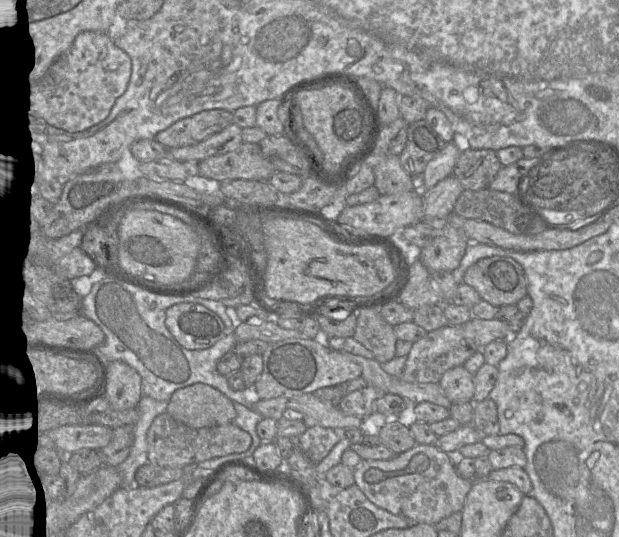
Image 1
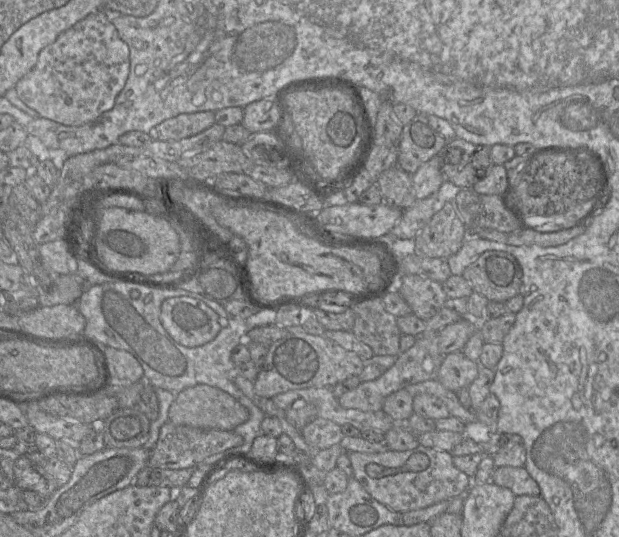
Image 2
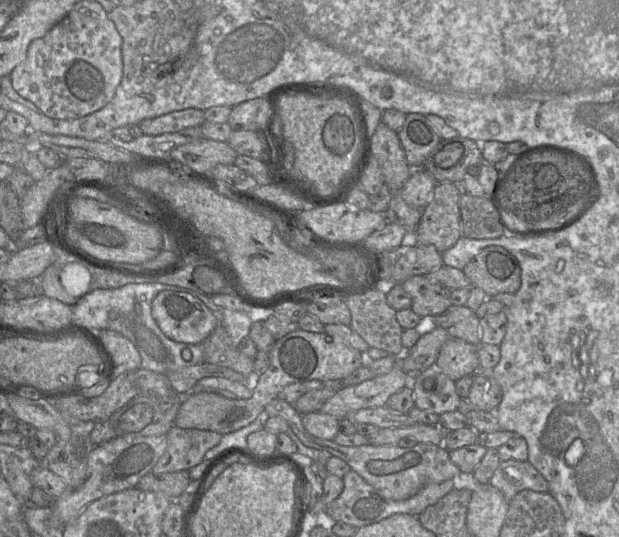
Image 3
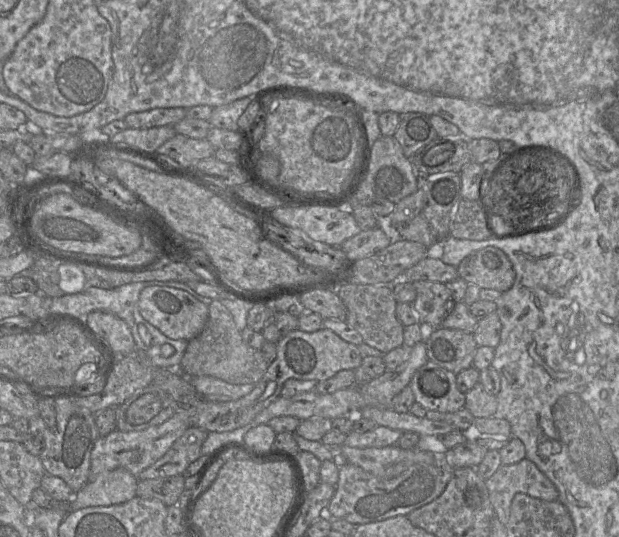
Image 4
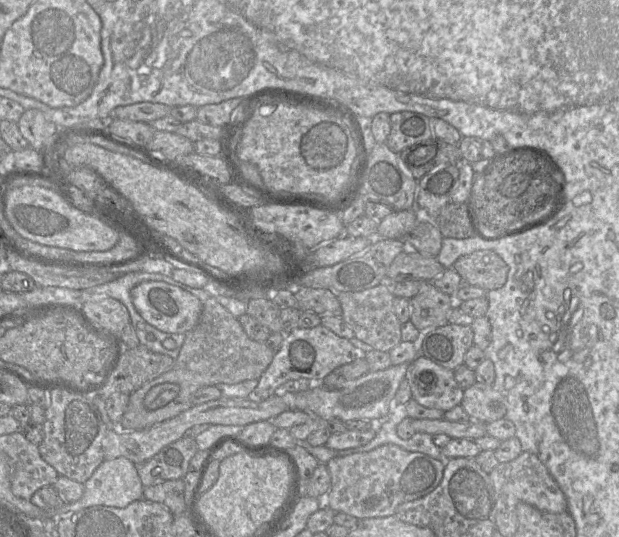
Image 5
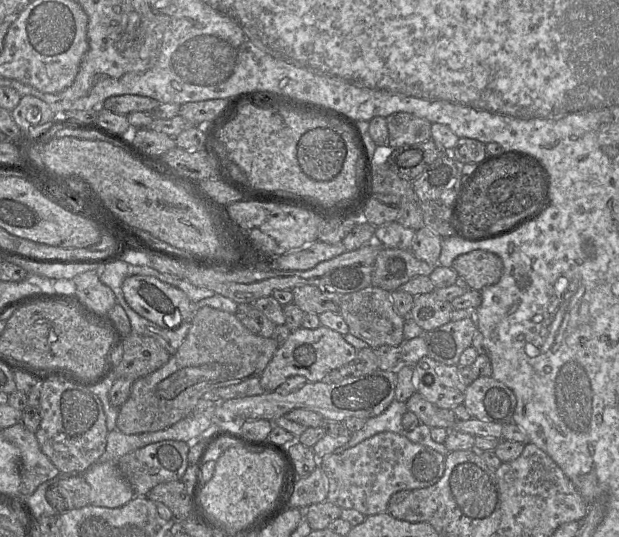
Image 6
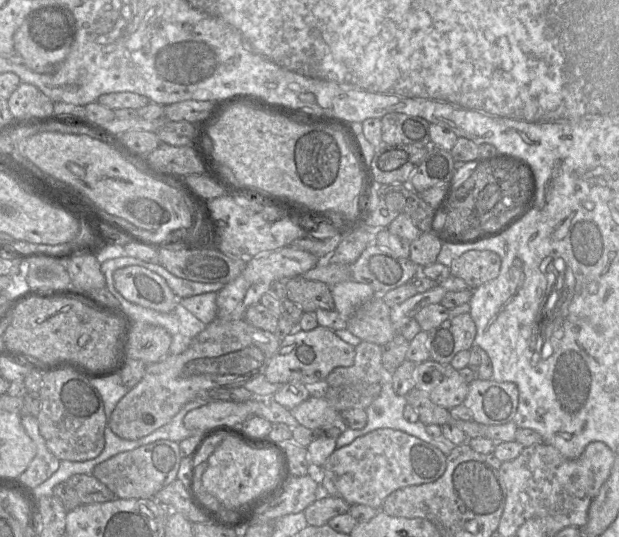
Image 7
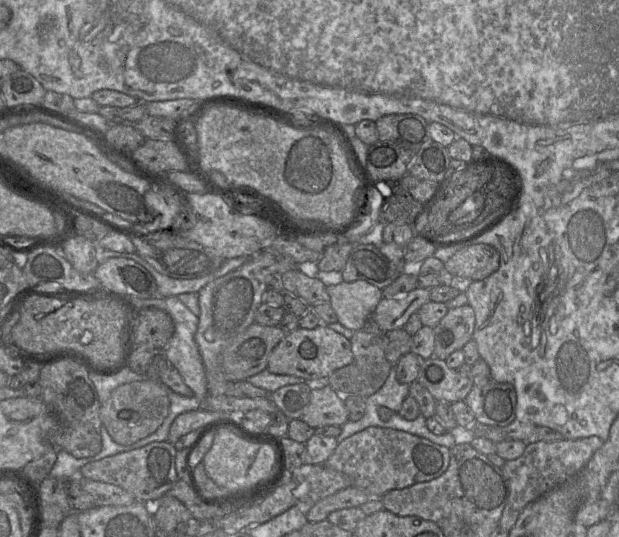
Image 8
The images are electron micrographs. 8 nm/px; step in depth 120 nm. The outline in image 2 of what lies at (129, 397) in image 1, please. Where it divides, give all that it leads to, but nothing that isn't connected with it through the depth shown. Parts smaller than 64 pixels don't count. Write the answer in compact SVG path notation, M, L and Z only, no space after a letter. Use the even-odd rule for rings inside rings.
M105 347L109 367L110 385L132 385L144 378L144 371L139 361L129 352Z

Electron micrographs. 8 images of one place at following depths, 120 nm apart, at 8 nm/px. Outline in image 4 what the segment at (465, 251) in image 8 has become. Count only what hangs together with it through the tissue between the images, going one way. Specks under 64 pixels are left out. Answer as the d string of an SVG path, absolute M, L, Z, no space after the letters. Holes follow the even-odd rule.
M488 246L472 252L457 266L458 275L479 288L509 290L516 273L507 255L499 248Z

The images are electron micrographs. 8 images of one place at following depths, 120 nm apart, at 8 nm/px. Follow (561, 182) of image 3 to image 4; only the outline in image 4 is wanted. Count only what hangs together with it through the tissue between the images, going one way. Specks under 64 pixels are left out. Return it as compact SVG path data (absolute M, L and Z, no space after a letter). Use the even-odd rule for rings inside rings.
M519 149L491 173L484 173L480 183L480 202L487 214L501 217L514 229L514 233L525 234L534 228L553 228L570 208L580 201L579 181L576 170L570 161L551 149Z

